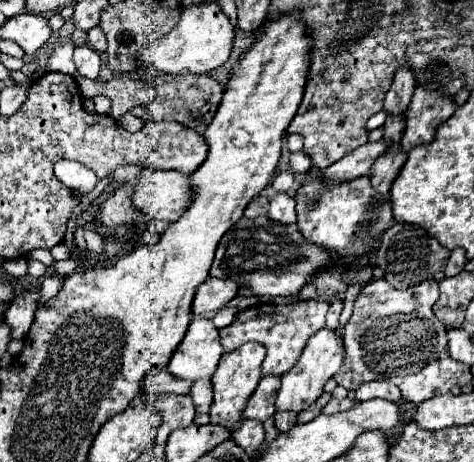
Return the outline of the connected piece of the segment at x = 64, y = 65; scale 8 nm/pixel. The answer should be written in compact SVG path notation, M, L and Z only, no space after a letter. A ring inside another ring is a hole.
M63 45L63 47L57 47L53 57L49 59L47 63L47 69L49 71L61 71L65 75L71 75L71 77L77 77L77 71L75 71L75 65L71 61L71 53L73 51L73 45ZM67 53L67 55L65 55Z

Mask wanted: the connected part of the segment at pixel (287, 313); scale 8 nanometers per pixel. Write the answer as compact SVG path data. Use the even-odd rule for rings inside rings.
M297 301L287 305L255 305L235 317L235 321L221 331L221 343L224 352L238 349L243 343L259 341L267 349L267 357L261 365L263 375L283 375L289 367L297 363L297 357L301 355L307 339L325 327L325 313L329 305L325 301Z

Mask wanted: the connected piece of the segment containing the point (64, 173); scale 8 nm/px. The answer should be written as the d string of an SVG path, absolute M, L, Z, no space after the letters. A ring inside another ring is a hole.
M69 159L57 162L57 165L55 165L55 177L61 183L69 185L71 189L81 191L83 195L89 193L89 191L93 191L95 183L97 183L97 175L89 167L85 167L83 163Z

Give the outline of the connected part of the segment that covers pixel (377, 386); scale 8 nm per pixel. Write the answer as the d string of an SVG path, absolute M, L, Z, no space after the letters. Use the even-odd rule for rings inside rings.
M369 381L369 383L363 383L355 395L357 401L367 401L367 399L375 399L375 397L397 403L401 399L401 393L395 385L391 385L387 381Z

